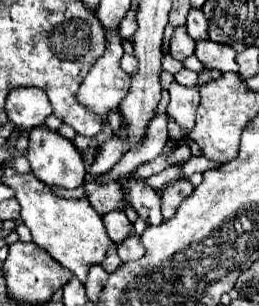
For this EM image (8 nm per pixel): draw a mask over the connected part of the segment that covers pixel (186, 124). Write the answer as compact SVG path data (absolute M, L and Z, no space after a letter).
M177 82L171 84L169 88L169 106L167 106L167 116L179 126L181 130L181 138L169 136L163 154L169 156L175 148L179 148L181 144L189 144L191 138L187 136L187 132L191 132L191 128L195 126L195 110L199 104L199 86L181 86Z

